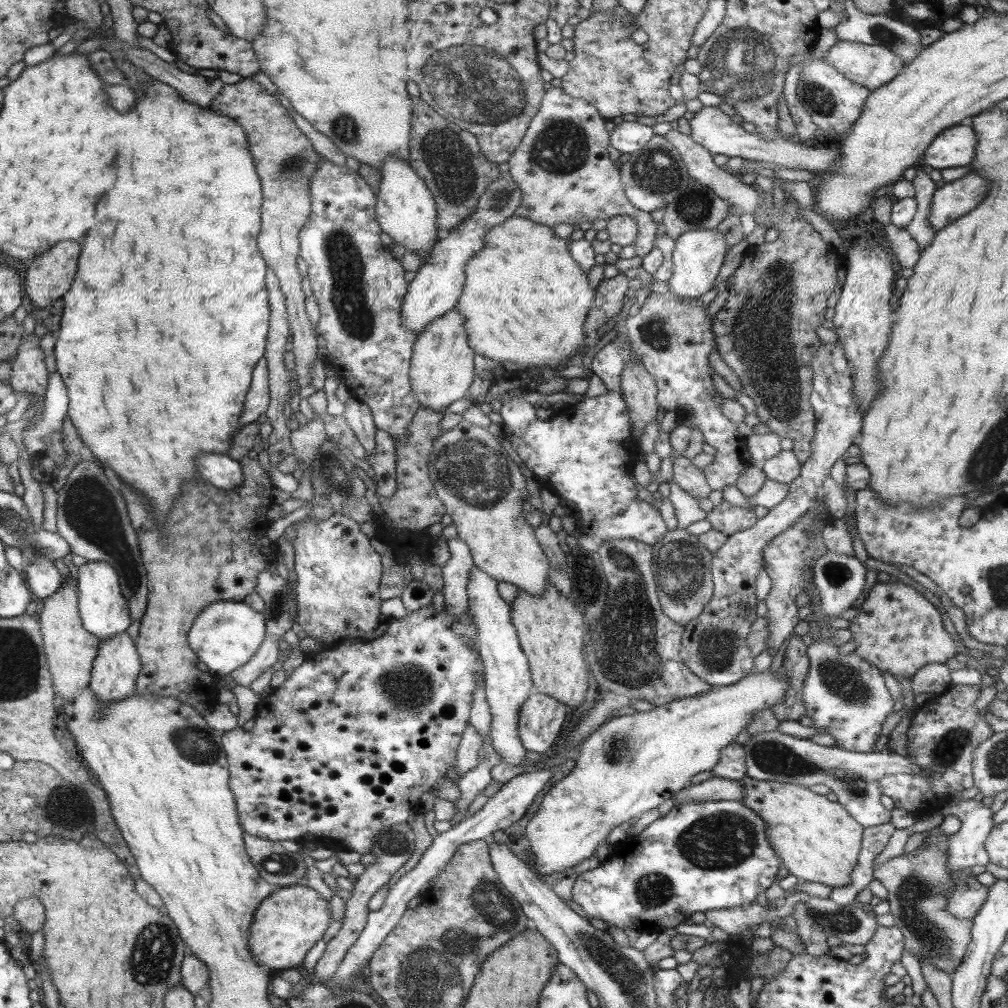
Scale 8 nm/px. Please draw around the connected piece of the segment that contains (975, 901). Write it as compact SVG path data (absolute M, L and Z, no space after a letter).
M949 866L947 873L951 877L951 894L947 894L947 912L955 916L955 919L972 920L986 902L989 888L977 884L973 878L961 882L961 878L955 874L955 870L951 872Z

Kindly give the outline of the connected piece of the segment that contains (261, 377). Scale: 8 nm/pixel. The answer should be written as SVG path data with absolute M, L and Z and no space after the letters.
M261 358L254 366L253 378L251 379L250 390L247 391L244 410L239 415L242 426L256 422L260 414L266 414L270 406L270 382L267 360Z

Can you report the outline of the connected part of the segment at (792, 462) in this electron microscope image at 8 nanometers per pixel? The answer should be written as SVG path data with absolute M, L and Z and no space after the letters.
M782 450L777 455L761 462L760 470L768 482L791 484L798 479L802 462L798 460L792 450Z

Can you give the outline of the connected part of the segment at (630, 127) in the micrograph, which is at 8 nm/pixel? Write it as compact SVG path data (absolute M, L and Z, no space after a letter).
M621 121L611 130L611 148L620 154L631 154L639 150L652 135L650 126L637 121Z

